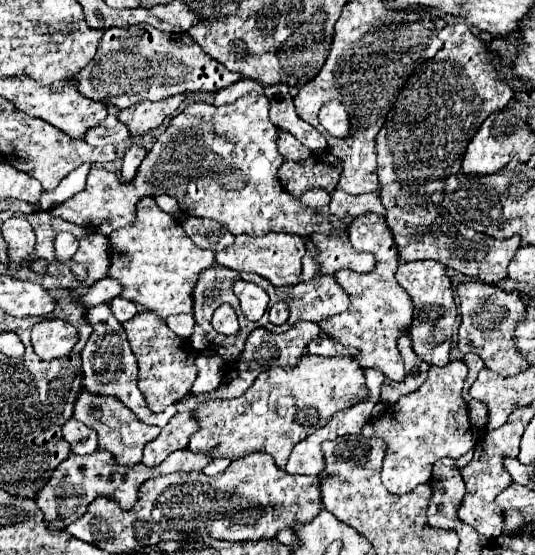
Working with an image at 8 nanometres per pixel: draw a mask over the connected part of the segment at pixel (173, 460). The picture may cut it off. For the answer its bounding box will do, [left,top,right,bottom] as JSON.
[34,450,212,530]

